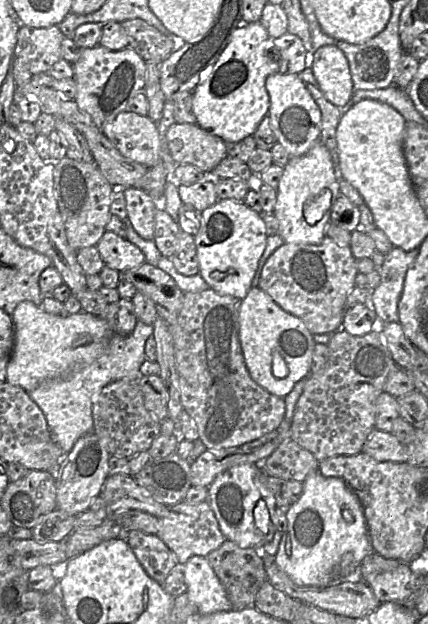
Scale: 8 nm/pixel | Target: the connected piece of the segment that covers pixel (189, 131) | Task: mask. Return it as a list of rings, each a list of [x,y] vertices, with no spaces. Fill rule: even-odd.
[[[172,124],[166,133],[169,153],[178,165],[191,164],[205,173],[228,156],[225,142],[196,124]]]

